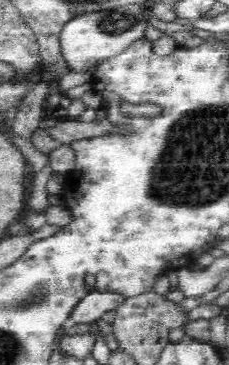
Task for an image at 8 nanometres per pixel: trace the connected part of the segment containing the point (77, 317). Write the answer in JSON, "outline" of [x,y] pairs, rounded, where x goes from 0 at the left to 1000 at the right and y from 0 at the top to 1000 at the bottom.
{"outline":[[[393,803],[314,844],[293,874],[314,890],[402,888],[463,852],[507,849],[541,825],[546,814],[511,803]]]}

